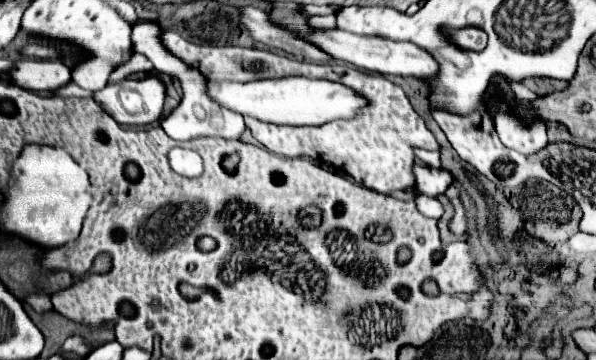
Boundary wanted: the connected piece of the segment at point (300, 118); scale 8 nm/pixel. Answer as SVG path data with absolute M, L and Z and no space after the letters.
M282 77L282 79L264 79L250 83L232 83L232 81L208 81L210 95L224 107L250 115L264 123L278 125L324 125L334 119L352 119L360 109L368 105L368 99L352 91L342 83L328 79L308 79L308 77Z

